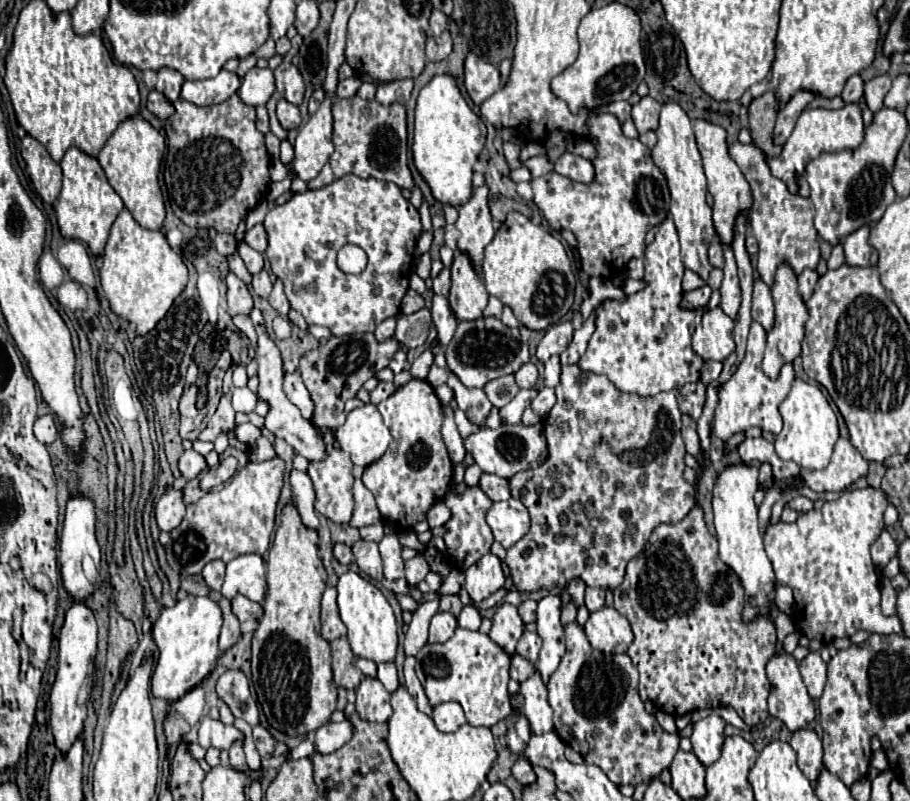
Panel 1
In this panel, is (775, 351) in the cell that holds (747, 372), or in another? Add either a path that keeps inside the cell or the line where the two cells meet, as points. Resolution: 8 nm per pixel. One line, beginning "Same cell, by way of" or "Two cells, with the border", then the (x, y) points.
Two cells, with the border (767, 332), (767, 345), (763, 354), (762, 371), (770, 379), (774, 380), (780, 374), (781, 368), (786, 363), (792, 362)

